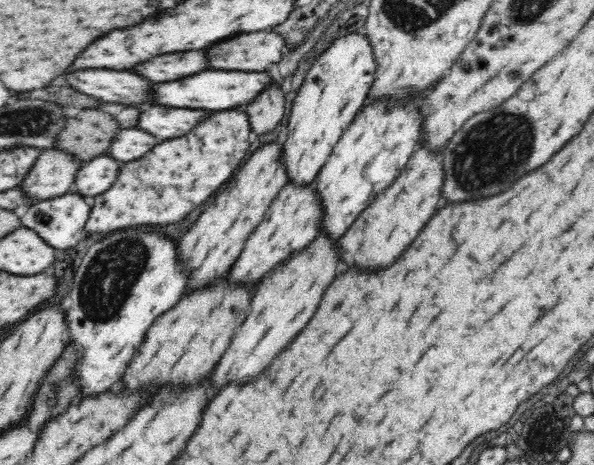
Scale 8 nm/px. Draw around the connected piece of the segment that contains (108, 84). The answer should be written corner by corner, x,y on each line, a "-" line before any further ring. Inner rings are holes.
81,69
67,73
65,81
75,91
91,95
101,101
135,105
135,103
145,103
149,97
149,81
125,71

